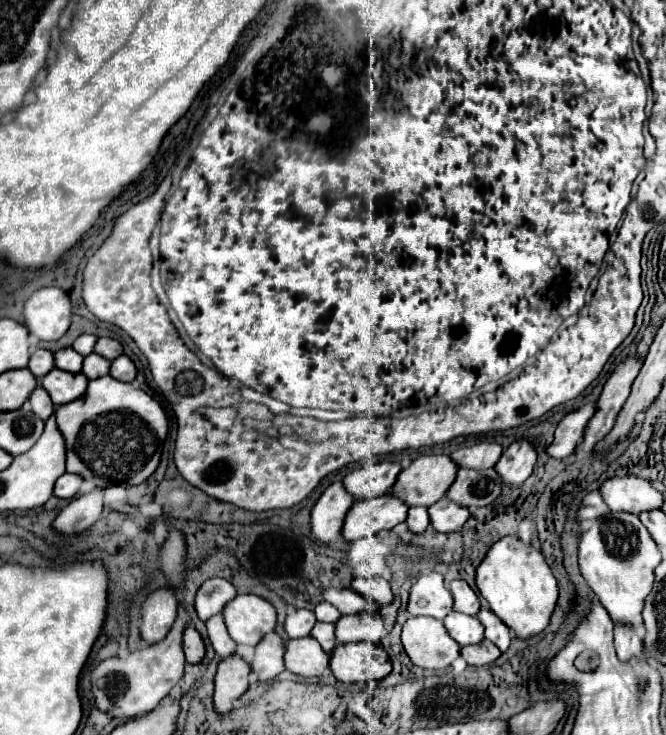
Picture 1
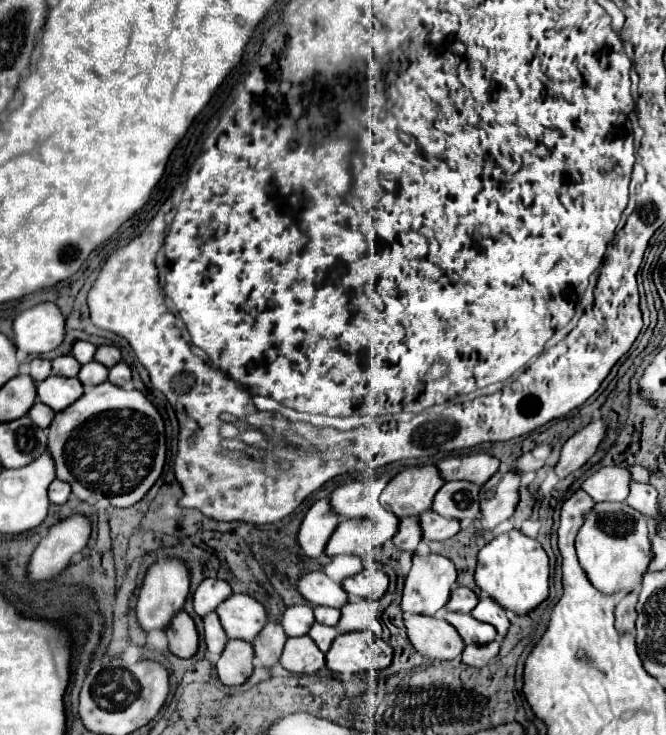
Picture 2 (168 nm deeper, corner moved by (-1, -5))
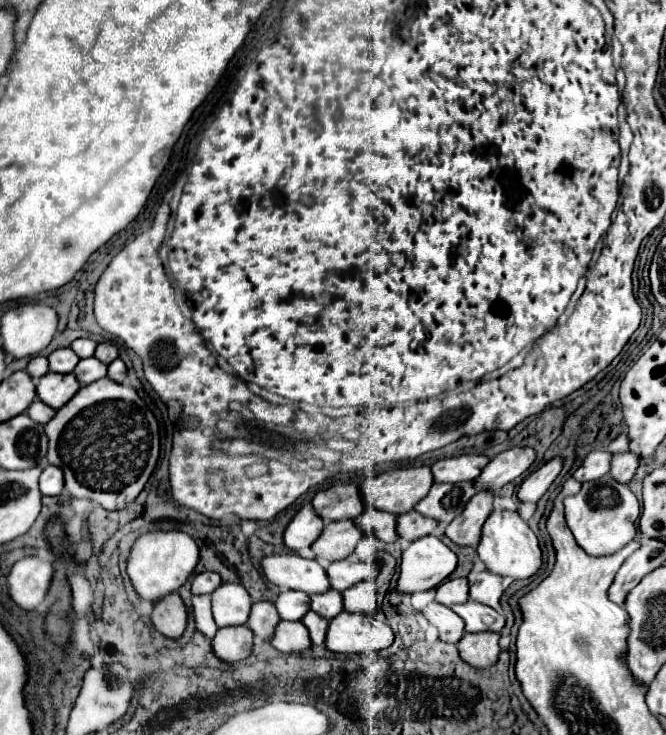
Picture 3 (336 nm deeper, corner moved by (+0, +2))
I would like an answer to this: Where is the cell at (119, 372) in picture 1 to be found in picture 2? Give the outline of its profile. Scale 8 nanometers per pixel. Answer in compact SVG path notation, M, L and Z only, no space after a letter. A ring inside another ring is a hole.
M123 360L109 370L109 382L115 386L127 386L131 382L131 370Z

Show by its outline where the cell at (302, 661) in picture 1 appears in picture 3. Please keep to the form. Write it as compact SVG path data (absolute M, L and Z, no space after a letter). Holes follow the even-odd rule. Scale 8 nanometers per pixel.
M280 621L280 627L276 629L276 637L272 637L270 643L280 653L286 653L286 655L290 655L290 653L306 653L312 647L310 633L300 621L296 621L296 623Z

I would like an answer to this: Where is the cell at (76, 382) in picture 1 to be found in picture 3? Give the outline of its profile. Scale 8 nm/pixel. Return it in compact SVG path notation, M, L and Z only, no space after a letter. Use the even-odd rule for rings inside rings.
M46 373L44 377L40 377L36 393L46 405L60 409L62 405L66 405L70 401L72 395L76 395L78 389L80 389L80 383L74 377L74 373L70 373L70 375Z

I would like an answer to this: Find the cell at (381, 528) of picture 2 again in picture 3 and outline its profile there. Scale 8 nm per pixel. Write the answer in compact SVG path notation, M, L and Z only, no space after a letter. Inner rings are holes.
M334 521L326 523L322 535L312 545L312 551L318 557L324 557L328 561L340 561L354 553L358 541L364 537L364 531L356 521Z

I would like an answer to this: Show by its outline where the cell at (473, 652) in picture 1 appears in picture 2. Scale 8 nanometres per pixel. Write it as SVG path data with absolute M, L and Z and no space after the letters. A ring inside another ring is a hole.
M489 642L489 644L471 644L471 646L465 646L463 650L463 662L469 664L469 666L475 666L475 668L481 668L481 666L487 666L487 662L497 656L499 652L499 642Z

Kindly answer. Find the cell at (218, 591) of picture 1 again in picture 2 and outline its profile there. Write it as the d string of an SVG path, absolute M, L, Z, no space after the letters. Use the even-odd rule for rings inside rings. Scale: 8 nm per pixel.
M207 578L199 584L199 588L193 594L193 608L199 616L205 616L205 614L213 612L231 594L233 594L233 590L225 580Z

